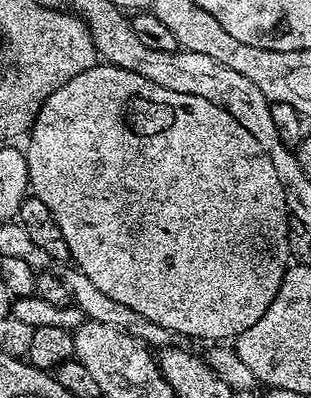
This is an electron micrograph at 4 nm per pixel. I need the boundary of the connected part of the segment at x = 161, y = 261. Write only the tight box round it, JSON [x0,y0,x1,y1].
[26,65,290,341]

